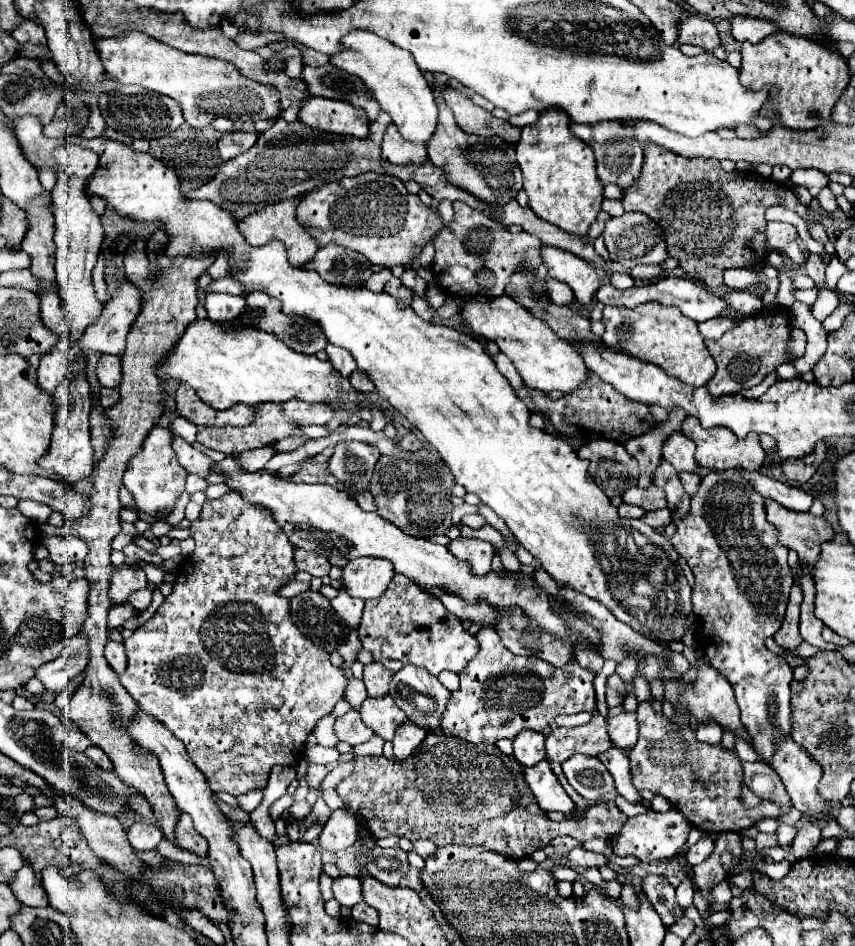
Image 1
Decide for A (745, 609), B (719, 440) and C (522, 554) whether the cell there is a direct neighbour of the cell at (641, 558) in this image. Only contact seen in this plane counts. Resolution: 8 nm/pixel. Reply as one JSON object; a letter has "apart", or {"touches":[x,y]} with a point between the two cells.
{"A":{"touches":[672,547]},"B":"apart","C":{"touches":[531,554]}}

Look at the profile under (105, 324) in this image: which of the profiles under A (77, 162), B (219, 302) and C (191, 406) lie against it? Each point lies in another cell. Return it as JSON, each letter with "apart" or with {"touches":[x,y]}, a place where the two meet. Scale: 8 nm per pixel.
{"A":{"touches":[89,325]},"B":"apart","C":"apart"}

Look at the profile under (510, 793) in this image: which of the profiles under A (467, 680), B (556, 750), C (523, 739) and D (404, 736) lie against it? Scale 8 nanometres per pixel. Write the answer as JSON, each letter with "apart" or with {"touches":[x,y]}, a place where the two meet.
{"A":{"touches":[465,740]},"B":"apart","C":{"touches":[516,760]},"D":{"touches":[414,751]}}

